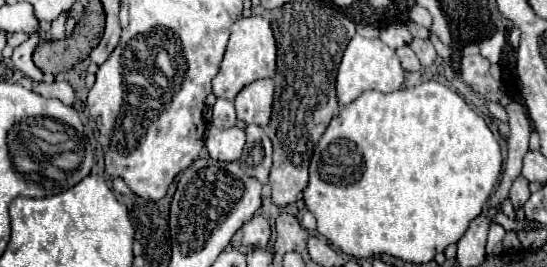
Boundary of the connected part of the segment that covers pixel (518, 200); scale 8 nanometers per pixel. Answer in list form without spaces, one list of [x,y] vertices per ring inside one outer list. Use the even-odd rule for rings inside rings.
[[[520,175],[520,177],[512,183],[512,189],[510,189],[510,201],[512,201],[512,205],[518,209],[518,207],[522,207],[522,205],[528,201],[528,197],[530,197],[528,181],[526,181],[526,177]]]

